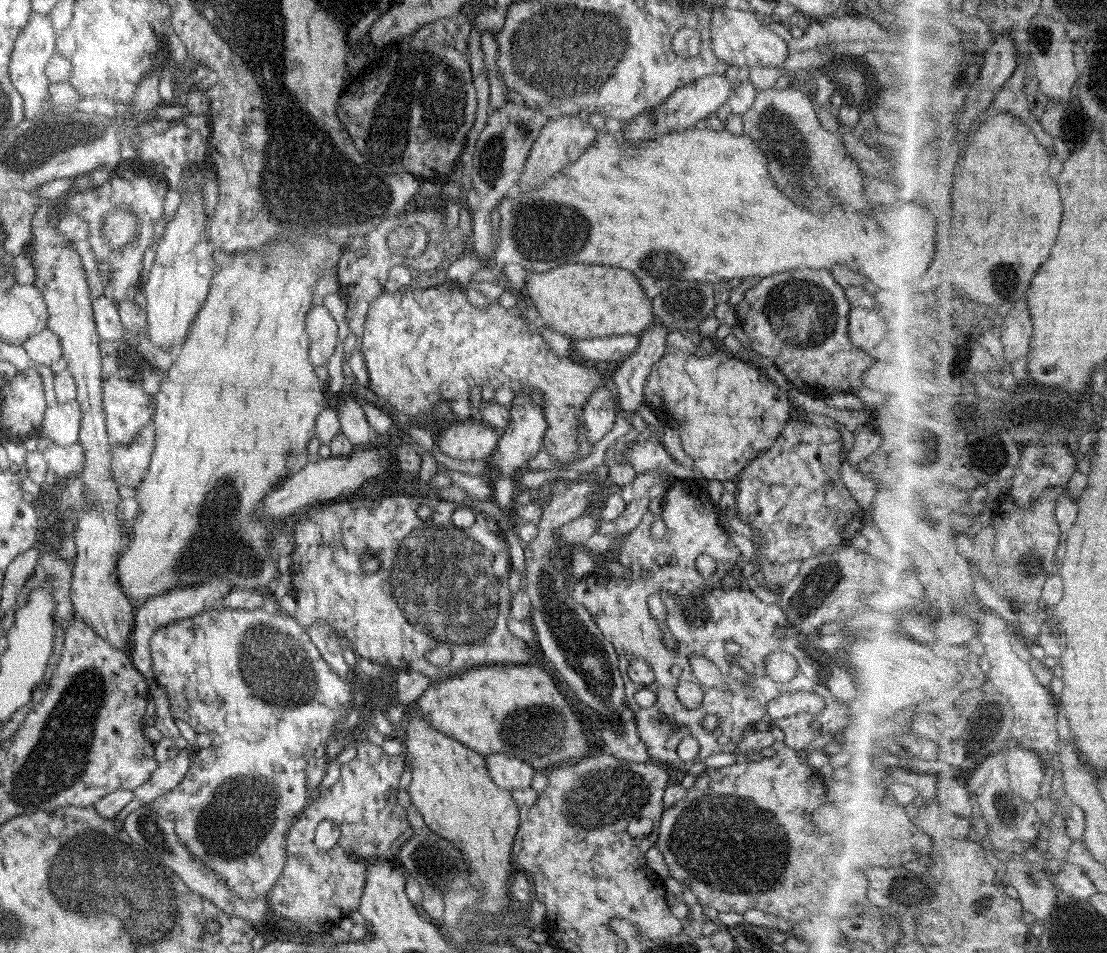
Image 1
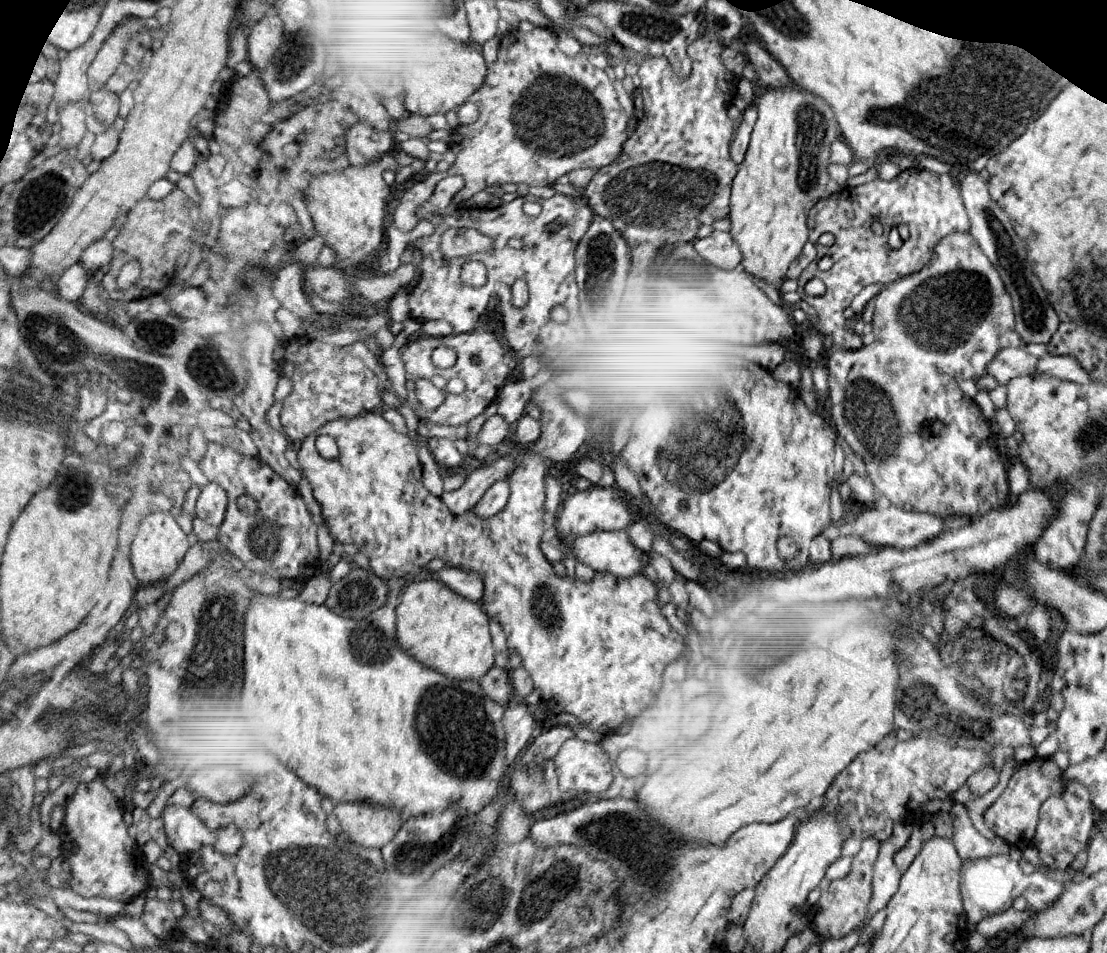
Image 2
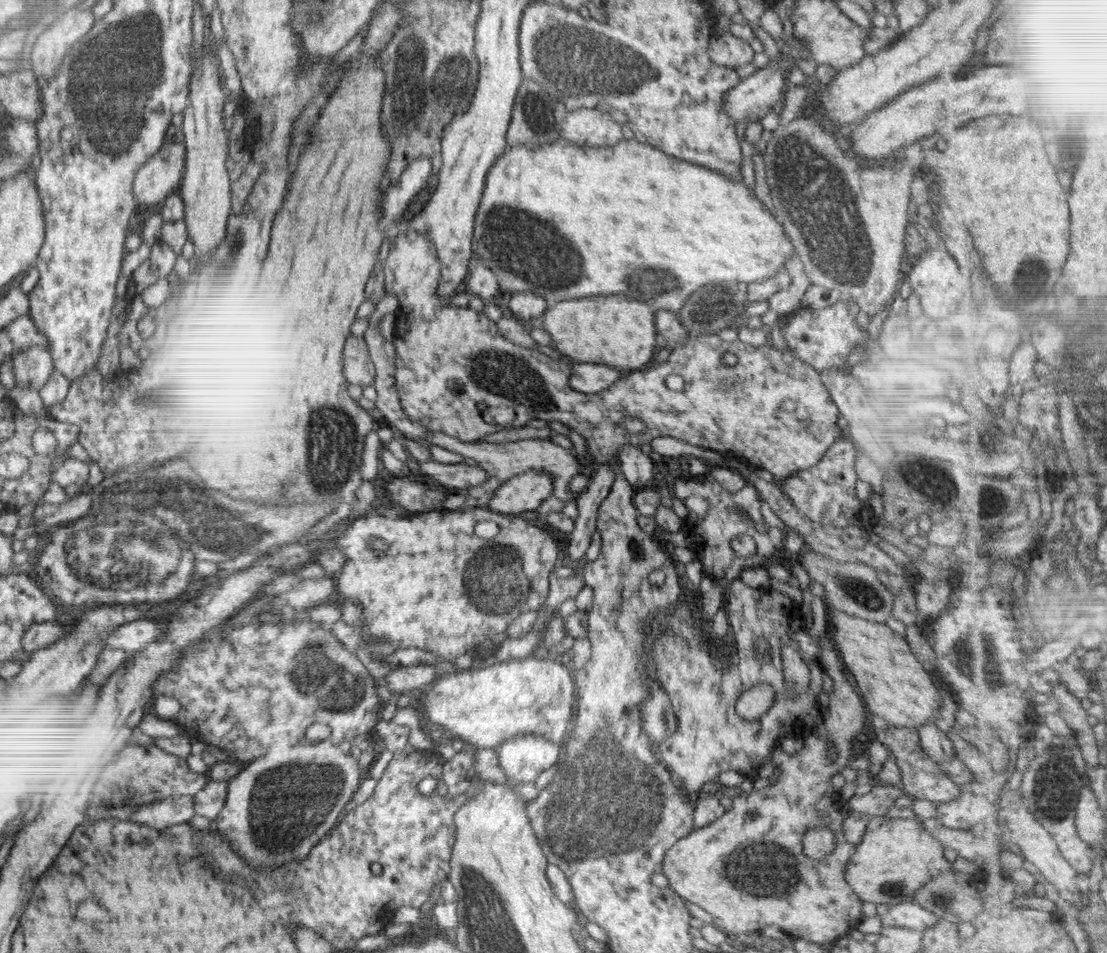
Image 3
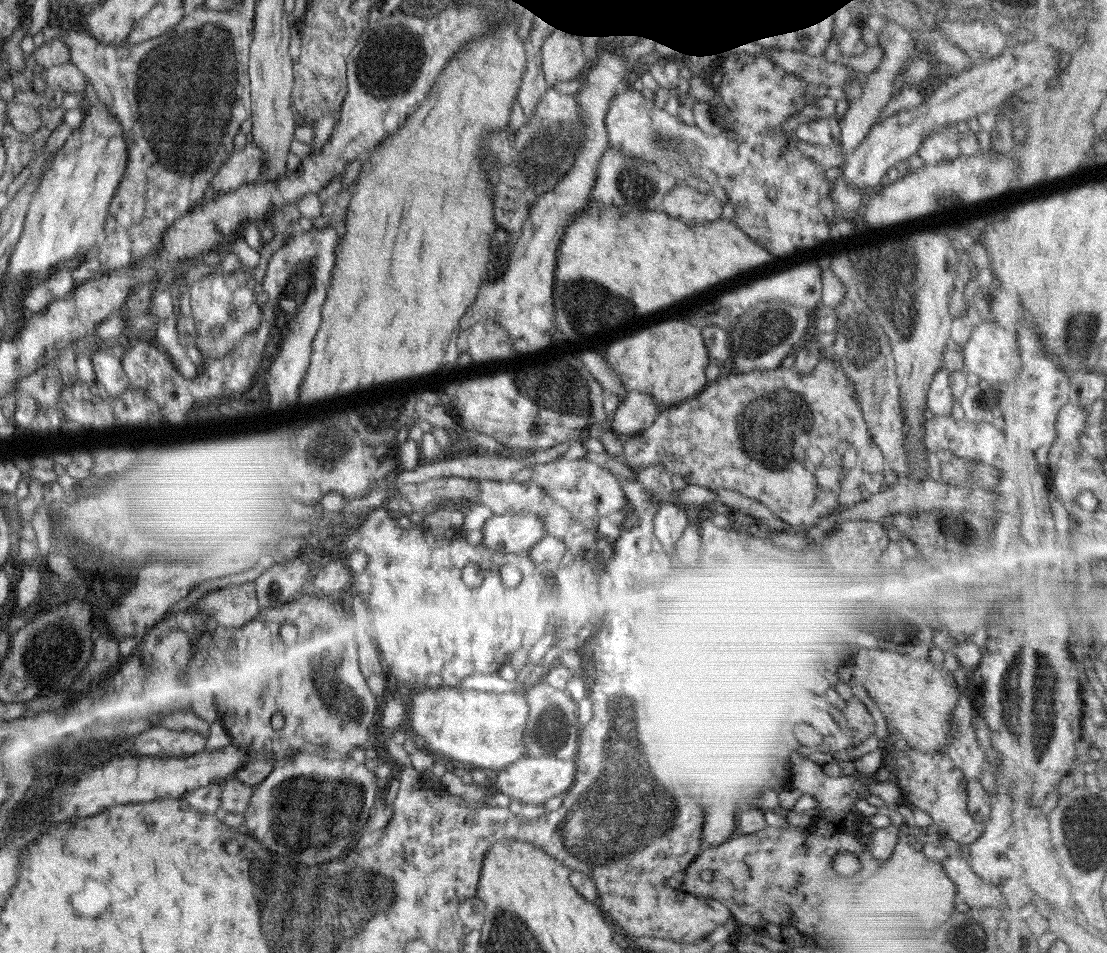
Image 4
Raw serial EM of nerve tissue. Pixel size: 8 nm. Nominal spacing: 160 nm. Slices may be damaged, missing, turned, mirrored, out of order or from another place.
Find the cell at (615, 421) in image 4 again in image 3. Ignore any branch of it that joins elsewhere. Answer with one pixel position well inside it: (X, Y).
(589, 379)

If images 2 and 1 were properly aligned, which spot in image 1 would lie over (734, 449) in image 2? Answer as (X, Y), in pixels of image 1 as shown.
(400, 586)

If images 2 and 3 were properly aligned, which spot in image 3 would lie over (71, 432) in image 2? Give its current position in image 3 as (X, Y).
(1050, 352)

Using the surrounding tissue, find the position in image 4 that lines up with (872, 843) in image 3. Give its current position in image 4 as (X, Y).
(900, 874)

